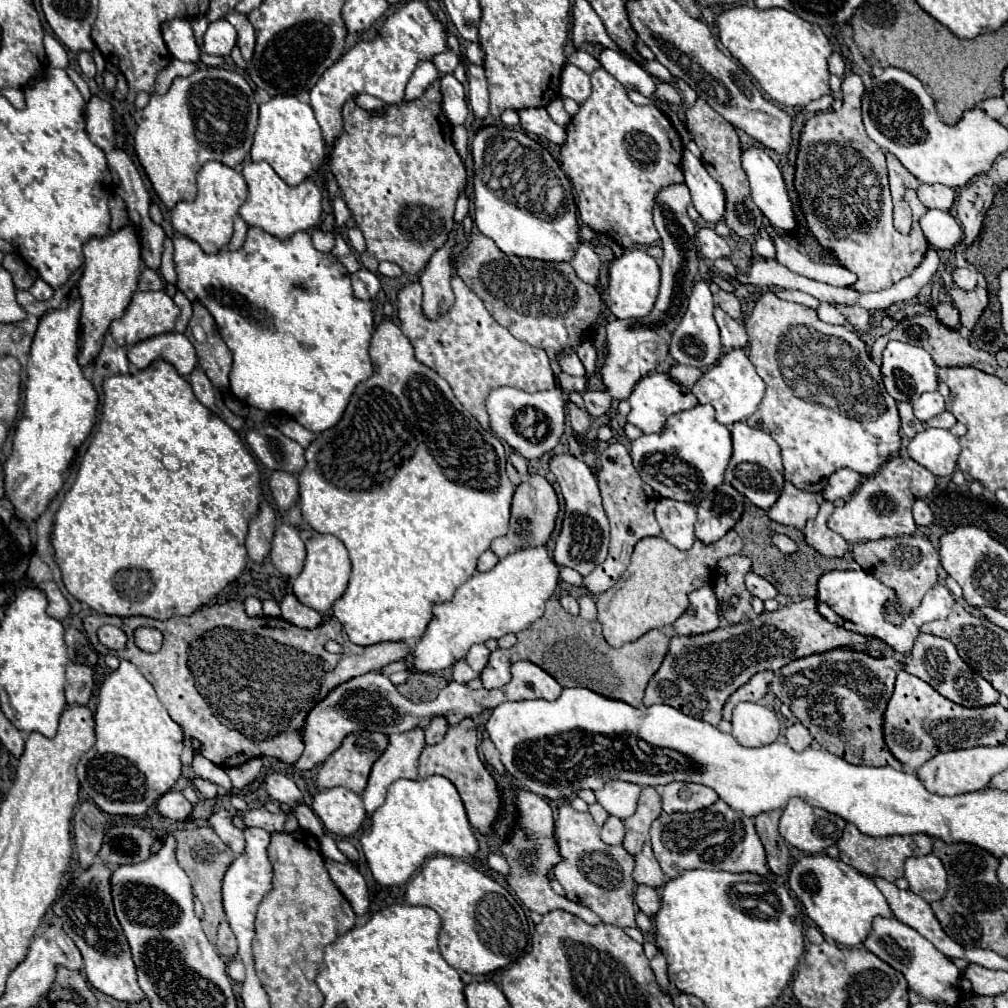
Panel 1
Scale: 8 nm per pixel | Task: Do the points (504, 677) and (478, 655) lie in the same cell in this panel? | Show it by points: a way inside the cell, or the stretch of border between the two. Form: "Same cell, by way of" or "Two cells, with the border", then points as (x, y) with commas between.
Two cells, with the border (478, 675), (482, 673), (482, 671), (486, 668), (491, 652)

